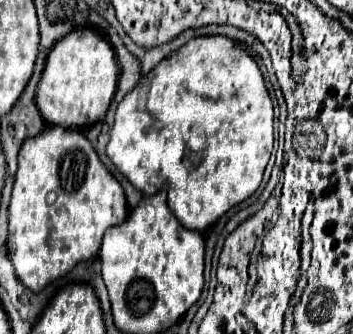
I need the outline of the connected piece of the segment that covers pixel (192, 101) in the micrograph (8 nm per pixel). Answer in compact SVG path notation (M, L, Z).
M200 36L194 38L190 42L186 42L180 50L172 52L170 56L166 56L148 76L144 76L138 86L128 92L124 96L124 100L118 104L116 110L116 122L110 130L110 142L108 142L108 156L114 162L114 166L144 194L156 194L160 192L164 186L168 190L168 206L170 210L174 210L176 218L184 224L190 226L194 230L206 230L208 226L212 226L222 214L226 214L232 206L244 202L246 198L250 198L264 176L264 168L268 164L270 152L272 152L272 144L274 144L274 128L272 128L272 102L262 78L262 72L258 68L258 64L254 62L254 58L242 50L234 40L226 38L226 36Z

